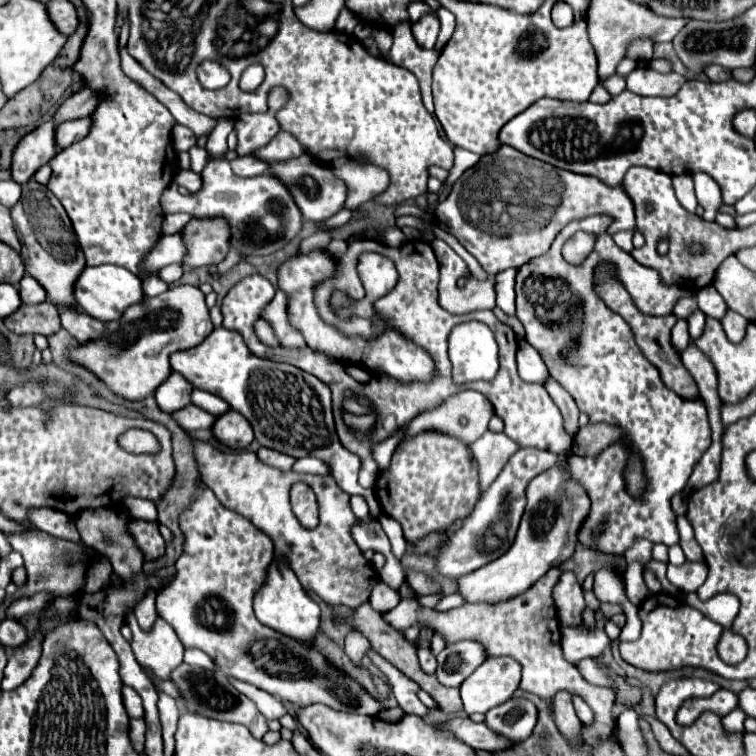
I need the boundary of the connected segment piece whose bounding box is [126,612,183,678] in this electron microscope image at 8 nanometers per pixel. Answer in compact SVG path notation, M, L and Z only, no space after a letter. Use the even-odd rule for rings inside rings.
M133 612L127 614L126 624L132 632L131 648L137 662L151 668L159 678L169 678L169 672L183 662L183 644L175 630L163 618L157 618L151 630L143 631Z

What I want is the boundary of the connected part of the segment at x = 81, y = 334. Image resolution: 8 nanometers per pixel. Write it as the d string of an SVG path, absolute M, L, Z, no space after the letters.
M57 306L59 316L61 316L61 326L77 340L77 342L87 342L93 338L99 338L105 334L105 324L101 320L95 320L87 316L85 312L77 310L75 306Z

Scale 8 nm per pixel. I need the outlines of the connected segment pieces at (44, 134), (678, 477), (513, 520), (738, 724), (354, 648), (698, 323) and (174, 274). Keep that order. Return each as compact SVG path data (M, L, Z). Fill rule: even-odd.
M43 122L15 146L11 162L11 178L17 184L27 182L43 164L57 154L55 148L55 124Z
M603 214L587 216L567 224L551 244L549 252L517 268L515 292L517 292L517 318L525 328L525 340L541 354L549 374L575 398L579 410L589 416L589 424L607 422L607 424L615 424L617 428L623 428L623 440L617 440L615 444L611 444L611 448L605 448L603 452L599 452L599 456L581 458L573 454L567 460L569 476L577 484L581 484L587 496L591 498L591 510L579 528L579 542L603 554L623 556L639 538L661 542L667 546L673 546L679 542L679 534L675 528L675 512L671 510L671 496L685 490L687 480L695 464L699 462L699 456L703 456L703 452L707 452L707 448L711 446L711 426L707 420L707 410L703 400L701 398L685 400L675 392L671 392L669 388L665 388L665 384L659 378L659 370L655 370L655 366L647 362L647 358L641 354L639 346L635 344L629 324L617 312L607 308L599 296L595 296L593 270L601 260L613 260L613 264L617 266L619 280L625 284L635 306L643 314L671 314L671 308L677 298L691 296L689 290L677 284L671 284L671 286L663 284L655 270L641 266L631 254L623 252L607 234L609 224L611 224L611 216L603 216ZM579 230L597 234L597 244L583 264L573 266L563 260L561 248L571 238L571 234ZM631 456L639 456L639 460L643 460L643 472L647 472L647 488L639 496L631 496L627 492L627 482L623 476L623 472L627 470L627 460L631 460Z
M519 448L517 454L511 456L503 472L497 476L497 480L491 484L491 488L481 496L473 514L467 516L465 524L457 532L453 532L441 548L437 548L435 552L437 572L441 576L461 578L489 564L491 560L497 560L499 556L503 556L511 548L517 528L519 528L519 520L525 508L527 482L535 478L537 474L553 468L555 460L557 456L551 452L541 452L537 448Z
M735 708L731 714L723 718L723 728L727 728L727 732L741 732L743 720L745 720L745 714L739 708Z
M349 632L345 638L345 654L351 658L351 662L355 666L361 666L361 660L363 660L369 646L371 646L369 640L359 632Z
M695 310L693 314L687 316L687 324L689 324L689 334L691 338L699 338L705 326L705 314L701 310Z
M171 264L171 266L165 266L161 272L159 272L159 278L165 282L165 284L173 284L181 278L183 274L183 268L179 268L179 264Z

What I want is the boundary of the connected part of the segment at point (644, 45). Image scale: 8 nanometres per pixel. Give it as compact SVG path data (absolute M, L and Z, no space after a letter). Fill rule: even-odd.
M631 40L631 44L627 46L627 58L647 62L653 58L653 48L653 40Z

